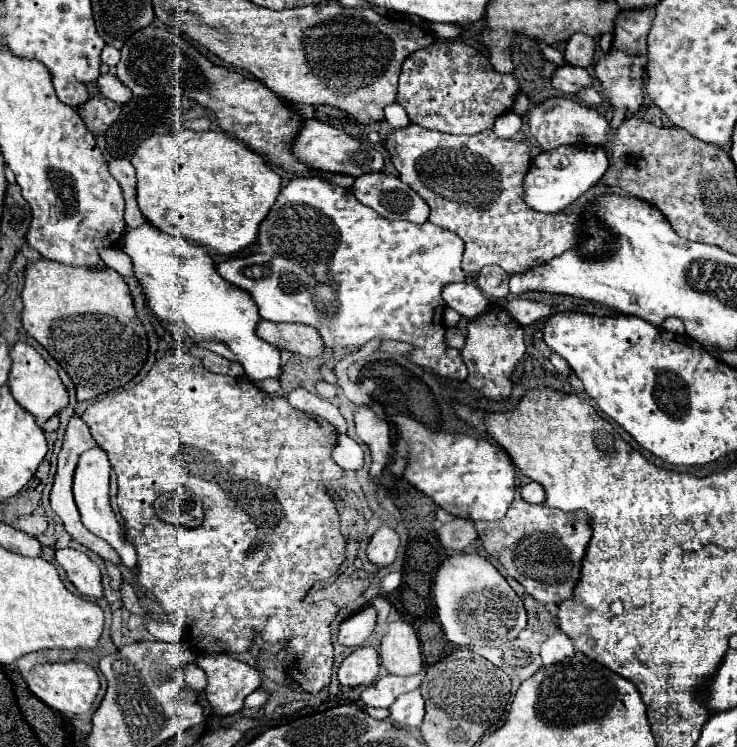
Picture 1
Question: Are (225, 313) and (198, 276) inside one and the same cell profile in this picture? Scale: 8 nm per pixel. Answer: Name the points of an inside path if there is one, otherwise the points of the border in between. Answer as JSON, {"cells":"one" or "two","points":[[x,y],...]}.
{"cells":"one","points":[[213,294]]}

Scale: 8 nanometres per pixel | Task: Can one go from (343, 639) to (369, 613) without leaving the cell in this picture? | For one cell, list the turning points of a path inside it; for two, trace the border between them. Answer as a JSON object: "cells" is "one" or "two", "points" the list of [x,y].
{"cells":"one","points":[[347,641]]}

